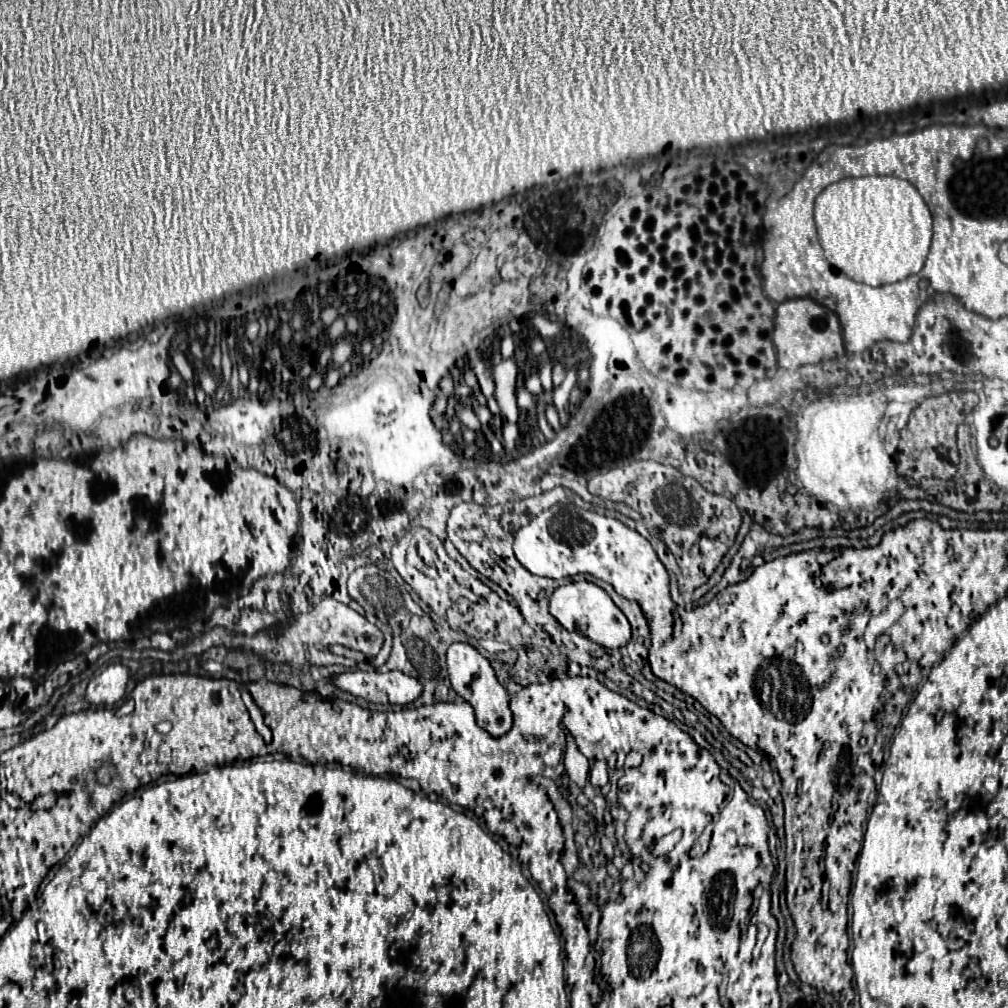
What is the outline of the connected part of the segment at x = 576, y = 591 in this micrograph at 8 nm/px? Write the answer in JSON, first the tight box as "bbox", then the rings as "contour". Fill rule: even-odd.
{"bbox":[549,580,631,648],"contour":[[[581,580],[571,582],[567,586],[559,586],[551,596],[549,610],[563,628],[567,628],[569,632],[579,632],[603,648],[621,648],[631,638],[631,626],[625,614],[615,606],[609,594],[603,588],[595,586],[593,582]]]}

